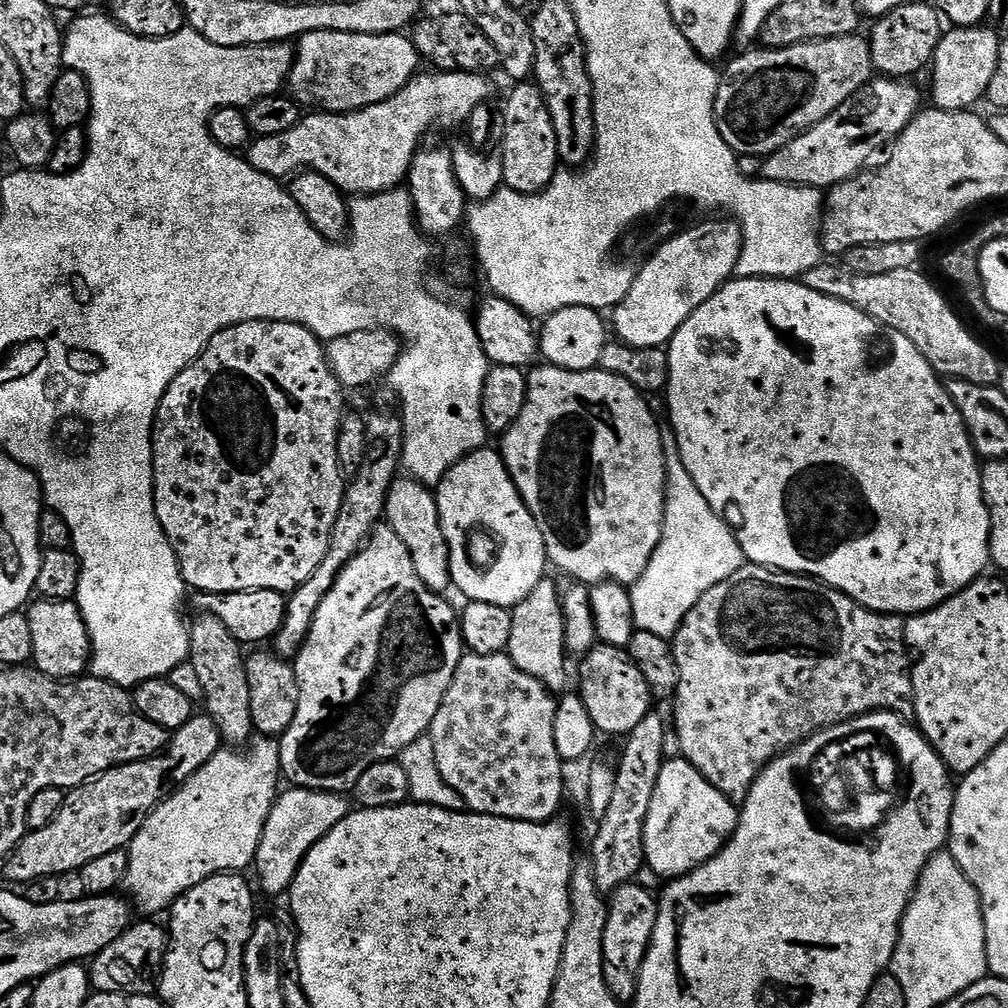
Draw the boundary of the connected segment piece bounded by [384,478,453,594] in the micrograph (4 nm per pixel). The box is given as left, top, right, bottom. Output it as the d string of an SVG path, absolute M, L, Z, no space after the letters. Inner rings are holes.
M411 478L393 480L386 498L384 520L387 527L392 528L394 534L402 538L402 542L406 542L406 550L410 550L410 558L414 562L414 570L418 570L418 578L422 578L422 582L426 582L426 586L432 592L447 593L447 588L453 587L450 550L446 534L440 525L435 491L429 485Z

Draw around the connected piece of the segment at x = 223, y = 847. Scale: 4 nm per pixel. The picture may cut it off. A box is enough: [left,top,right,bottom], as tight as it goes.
[122,739,281,912]

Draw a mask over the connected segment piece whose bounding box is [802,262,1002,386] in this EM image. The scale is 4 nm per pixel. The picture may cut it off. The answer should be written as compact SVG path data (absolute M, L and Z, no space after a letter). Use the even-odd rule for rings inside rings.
M839 263L815 264L806 270L802 282L818 294L838 298L850 306L865 312L887 328L906 334L914 346L930 362L937 374L953 380L965 380L971 384L999 385L1002 365L996 356L980 340L968 336L968 328L962 321L956 320L956 312L944 301L944 296L916 268L894 270L894 274L854 274Z

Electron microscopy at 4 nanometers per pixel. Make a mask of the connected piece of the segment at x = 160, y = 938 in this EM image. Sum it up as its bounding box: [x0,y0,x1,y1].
[90,923,169,996]

